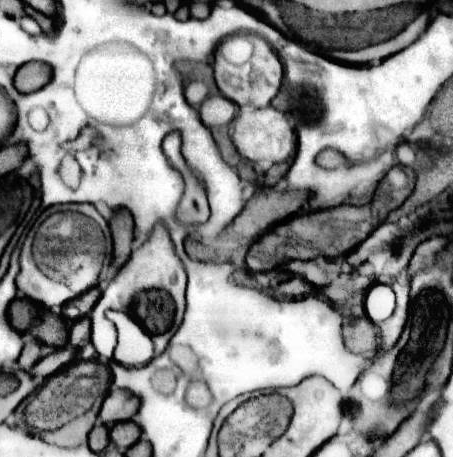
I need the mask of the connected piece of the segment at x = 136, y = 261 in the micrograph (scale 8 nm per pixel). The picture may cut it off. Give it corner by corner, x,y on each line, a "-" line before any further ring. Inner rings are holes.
160,222
152,230
150,238
136,250
132,250
128,262
118,270
118,274
110,280
108,288
102,292
100,300
90,312
92,330
94,330
94,318
104,316
106,310
120,310
128,316
132,316
148,334
158,336
164,334
176,326
180,326
184,316
184,290
186,290
186,270
182,260
178,258
174,244
170,240
170,234
166,226

